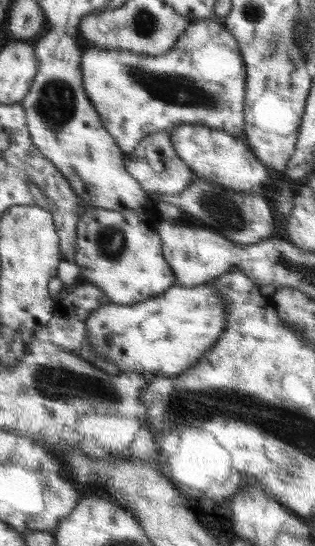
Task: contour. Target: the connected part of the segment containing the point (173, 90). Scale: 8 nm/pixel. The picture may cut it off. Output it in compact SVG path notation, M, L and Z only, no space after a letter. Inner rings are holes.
M208 18L186 27L168 53L143 55L128 50L82 46L80 63L84 91L124 157L130 156L147 135L169 132L178 125L206 126L234 137L244 129L246 66L236 38L224 25ZM206 59L218 59L218 67L206 63L206 71L210 69L226 75L218 85L200 75L200 69L204 69L202 61Z

